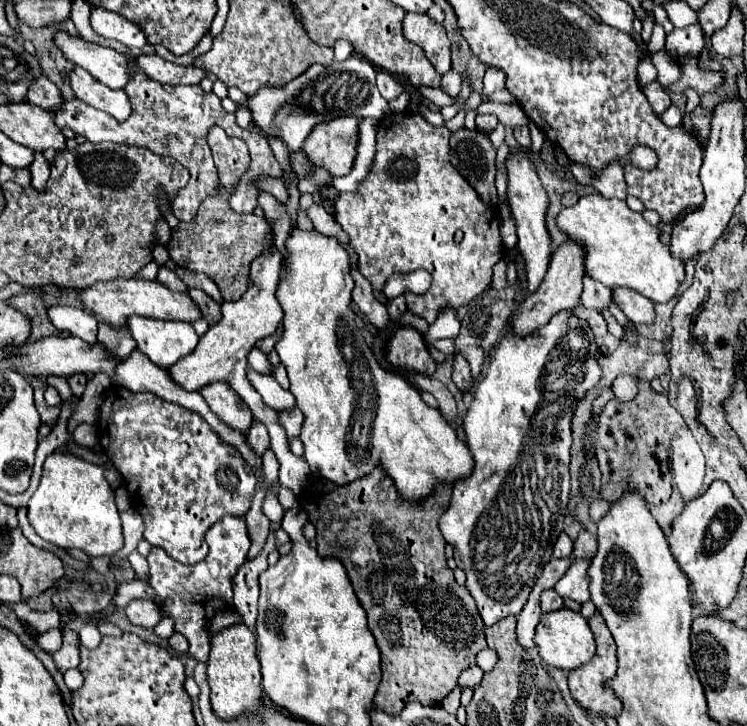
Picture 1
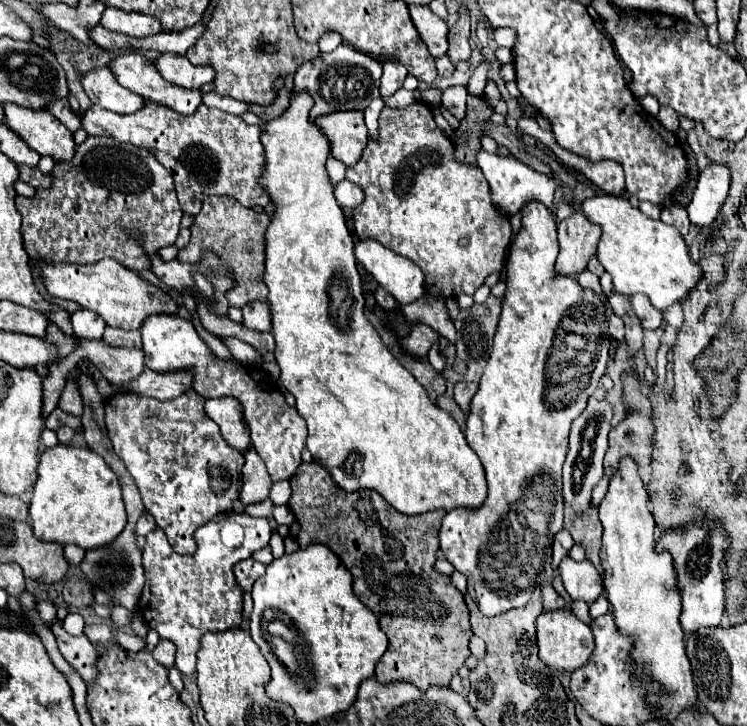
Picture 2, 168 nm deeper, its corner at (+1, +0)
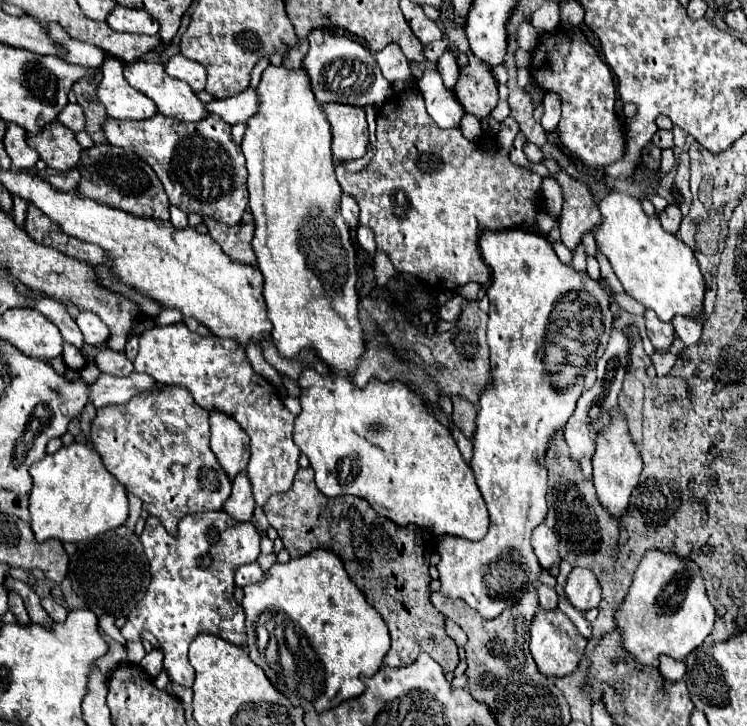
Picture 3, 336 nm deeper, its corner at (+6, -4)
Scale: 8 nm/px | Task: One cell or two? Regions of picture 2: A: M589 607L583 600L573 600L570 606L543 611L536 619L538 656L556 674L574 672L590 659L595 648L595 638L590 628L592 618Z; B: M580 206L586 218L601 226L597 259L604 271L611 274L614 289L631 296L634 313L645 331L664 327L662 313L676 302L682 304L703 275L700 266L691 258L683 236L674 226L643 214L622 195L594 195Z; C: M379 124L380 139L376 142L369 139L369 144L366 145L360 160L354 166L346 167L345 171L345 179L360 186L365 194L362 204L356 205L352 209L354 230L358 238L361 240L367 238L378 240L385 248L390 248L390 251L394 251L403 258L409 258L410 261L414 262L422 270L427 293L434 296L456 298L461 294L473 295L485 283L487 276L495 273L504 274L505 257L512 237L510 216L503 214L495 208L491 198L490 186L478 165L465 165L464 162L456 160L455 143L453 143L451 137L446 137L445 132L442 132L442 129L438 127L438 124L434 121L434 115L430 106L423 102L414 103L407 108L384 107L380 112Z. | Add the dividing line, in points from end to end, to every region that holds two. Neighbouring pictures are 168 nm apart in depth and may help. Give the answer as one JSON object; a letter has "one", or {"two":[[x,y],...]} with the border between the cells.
{"A":{"two":[[569,606],[582,621],[589,625]]},"B":{"two":[[631,296],[634,293],[643,293],[662,312]]},"C":"one"}

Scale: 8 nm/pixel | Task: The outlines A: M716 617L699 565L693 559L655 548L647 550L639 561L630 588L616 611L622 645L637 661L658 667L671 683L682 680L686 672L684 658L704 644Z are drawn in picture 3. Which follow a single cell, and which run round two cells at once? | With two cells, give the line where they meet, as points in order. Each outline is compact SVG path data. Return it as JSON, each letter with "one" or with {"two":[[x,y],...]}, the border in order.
{"A":{"two":[[683,661],[666,654],[661,654],[657,658],[658,666]]}}

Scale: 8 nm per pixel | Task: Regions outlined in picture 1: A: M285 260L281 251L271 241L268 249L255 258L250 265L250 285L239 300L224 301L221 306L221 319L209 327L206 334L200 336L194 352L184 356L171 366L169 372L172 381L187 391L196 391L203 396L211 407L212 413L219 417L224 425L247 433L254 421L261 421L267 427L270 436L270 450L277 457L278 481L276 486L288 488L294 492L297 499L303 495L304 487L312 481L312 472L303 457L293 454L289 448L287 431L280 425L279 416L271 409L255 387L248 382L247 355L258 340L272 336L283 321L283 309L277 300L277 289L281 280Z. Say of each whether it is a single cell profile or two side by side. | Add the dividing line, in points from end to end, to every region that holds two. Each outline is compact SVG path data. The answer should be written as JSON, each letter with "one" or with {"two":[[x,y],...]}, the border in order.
{"A":{"two":[[197,392],[204,385],[212,381],[226,381],[250,409],[254,420]]}}

